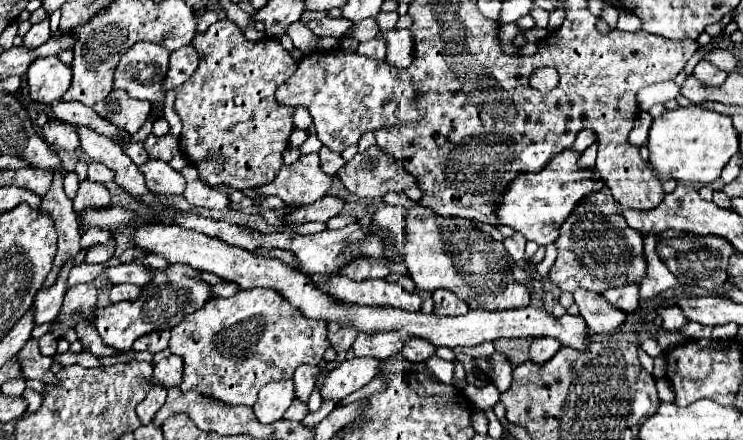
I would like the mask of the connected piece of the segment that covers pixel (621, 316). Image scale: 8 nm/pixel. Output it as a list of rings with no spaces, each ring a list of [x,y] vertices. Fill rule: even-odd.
[[[578,289],[574,291],[574,301],[580,307],[580,315],[586,321],[588,329],[594,333],[612,333],[626,323],[626,313],[604,301],[602,295]]]

